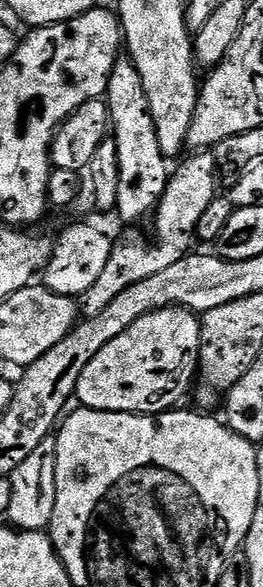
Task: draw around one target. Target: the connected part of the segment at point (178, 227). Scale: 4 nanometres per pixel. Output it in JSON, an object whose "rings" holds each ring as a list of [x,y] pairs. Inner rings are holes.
{"rings":[[[197,150],[188,156],[189,159],[177,171],[175,168],[169,174],[166,193],[162,193],[151,220],[152,231],[156,234],[152,243],[135,243],[128,239],[125,243],[117,242],[113,246],[110,261],[106,261],[106,269],[102,269],[98,281],[94,281],[94,285],[90,285],[90,289],[86,289],[82,297],[85,316],[102,313],[102,309],[106,309],[106,305],[110,305],[110,301],[114,301],[118,293],[130,289],[130,285],[138,285],[138,281],[146,281],[146,277],[154,277],[154,273],[162,273],[162,269],[170,269],[170,265],[182,261],[193,250],[198,217],[202,217],[202,213],[206,213],[206,205],[210,205],[210,201],[218,197],[218,168],[216,156],[211,150]]]}

